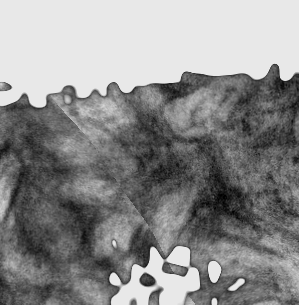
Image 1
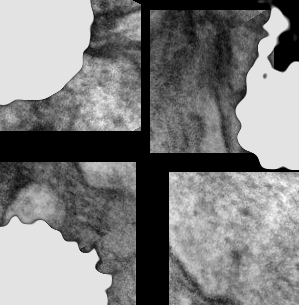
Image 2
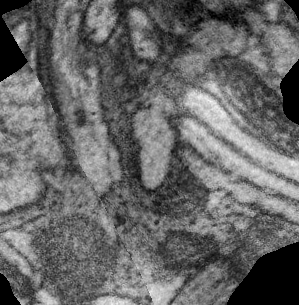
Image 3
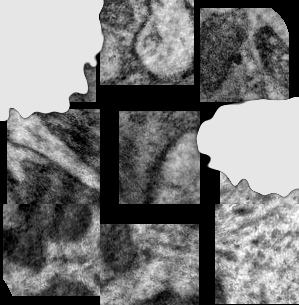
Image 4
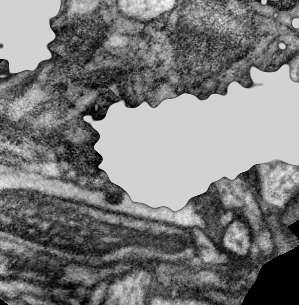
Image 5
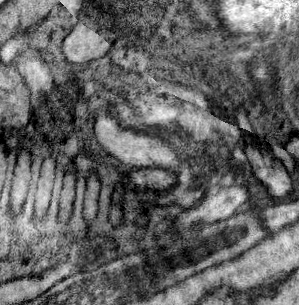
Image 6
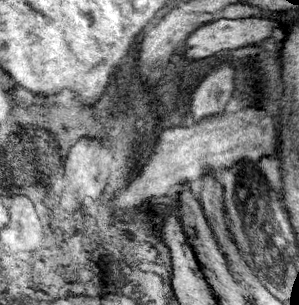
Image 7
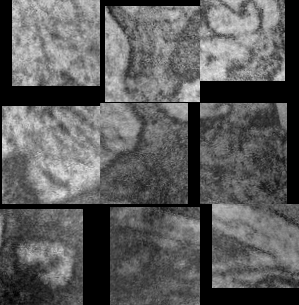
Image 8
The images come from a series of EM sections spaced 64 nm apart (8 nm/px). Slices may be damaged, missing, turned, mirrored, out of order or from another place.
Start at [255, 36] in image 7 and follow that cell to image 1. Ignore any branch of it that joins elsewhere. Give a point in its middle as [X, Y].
[1, 179]

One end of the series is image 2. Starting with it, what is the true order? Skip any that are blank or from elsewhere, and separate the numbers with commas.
2, 4, 8, 1, 7, 3, 5, 6

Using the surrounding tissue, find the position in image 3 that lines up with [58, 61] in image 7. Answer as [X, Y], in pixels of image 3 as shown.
[32, 175]

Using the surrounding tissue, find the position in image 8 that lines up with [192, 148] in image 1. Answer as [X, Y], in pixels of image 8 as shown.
[171, 130]

